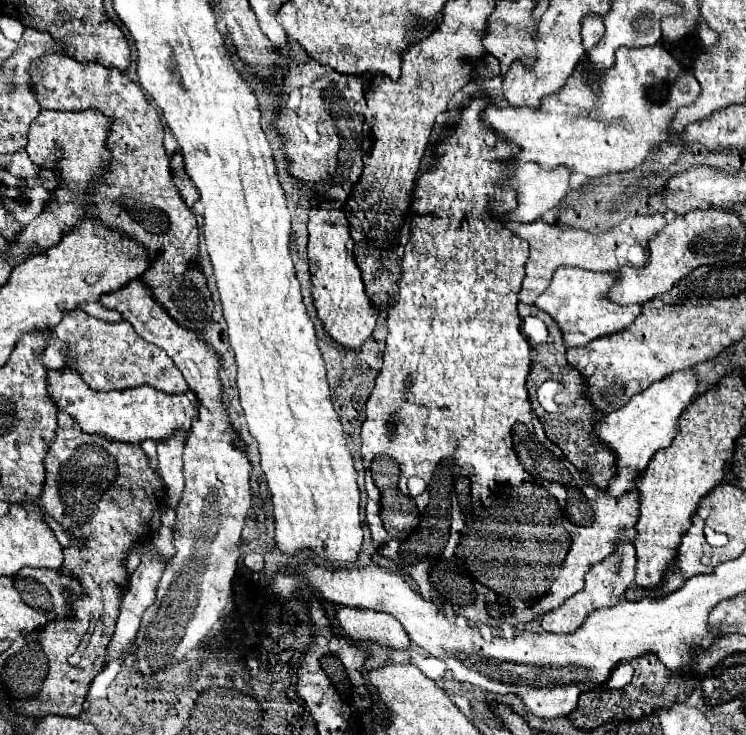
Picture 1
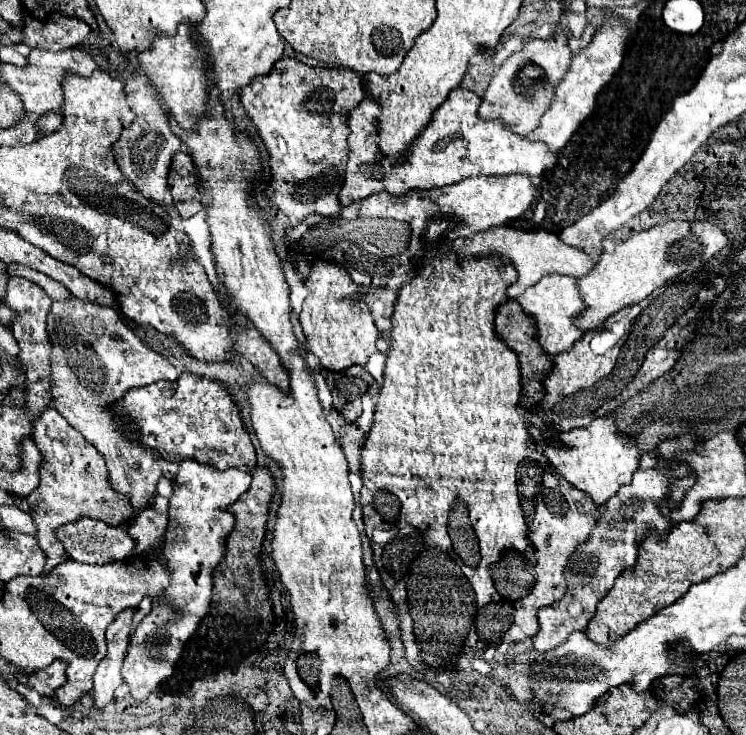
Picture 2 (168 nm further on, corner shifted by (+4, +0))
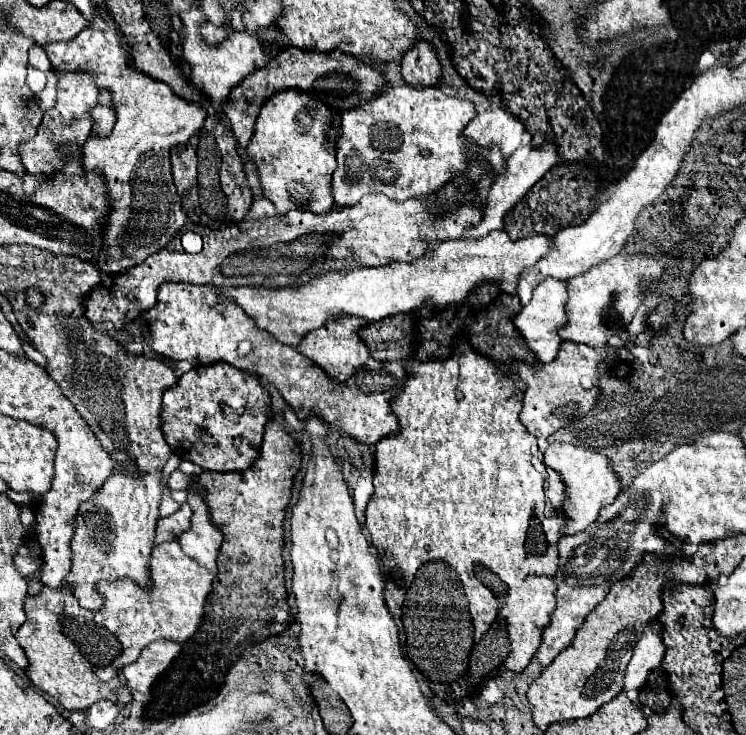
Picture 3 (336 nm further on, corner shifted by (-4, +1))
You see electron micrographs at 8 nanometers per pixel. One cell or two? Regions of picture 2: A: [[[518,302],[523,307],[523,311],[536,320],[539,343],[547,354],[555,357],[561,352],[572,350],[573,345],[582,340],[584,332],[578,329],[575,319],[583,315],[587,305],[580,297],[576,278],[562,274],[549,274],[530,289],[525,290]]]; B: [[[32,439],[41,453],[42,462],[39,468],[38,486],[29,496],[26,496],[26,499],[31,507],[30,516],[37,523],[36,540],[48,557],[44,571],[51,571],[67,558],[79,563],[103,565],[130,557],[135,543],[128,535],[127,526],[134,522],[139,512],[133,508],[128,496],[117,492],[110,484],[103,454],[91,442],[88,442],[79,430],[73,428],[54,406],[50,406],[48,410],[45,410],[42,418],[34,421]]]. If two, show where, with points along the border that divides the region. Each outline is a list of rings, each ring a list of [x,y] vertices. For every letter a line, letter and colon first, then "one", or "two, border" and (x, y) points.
A: one
B: two, border (126, 529), (89, 517), (62, 523), (53, 534), (69, 557)

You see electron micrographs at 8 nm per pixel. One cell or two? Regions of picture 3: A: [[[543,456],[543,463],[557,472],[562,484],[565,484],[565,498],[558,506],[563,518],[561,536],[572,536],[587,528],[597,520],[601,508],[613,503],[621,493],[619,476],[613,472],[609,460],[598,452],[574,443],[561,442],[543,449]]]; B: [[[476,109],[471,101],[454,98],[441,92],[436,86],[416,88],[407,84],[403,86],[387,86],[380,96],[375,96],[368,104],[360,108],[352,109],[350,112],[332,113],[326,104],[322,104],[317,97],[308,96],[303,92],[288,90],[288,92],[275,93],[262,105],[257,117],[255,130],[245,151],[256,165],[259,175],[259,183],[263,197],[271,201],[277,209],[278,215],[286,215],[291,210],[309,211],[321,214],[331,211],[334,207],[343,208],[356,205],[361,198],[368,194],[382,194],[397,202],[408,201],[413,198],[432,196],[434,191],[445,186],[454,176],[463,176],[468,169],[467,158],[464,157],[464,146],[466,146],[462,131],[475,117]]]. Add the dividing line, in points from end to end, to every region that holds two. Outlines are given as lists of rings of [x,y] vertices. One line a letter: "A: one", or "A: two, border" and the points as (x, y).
A: one
B: two, border (341, 114), (340, 130), (335, 143), (336, 164), (329, 178), (331, 198), (335, 206)

